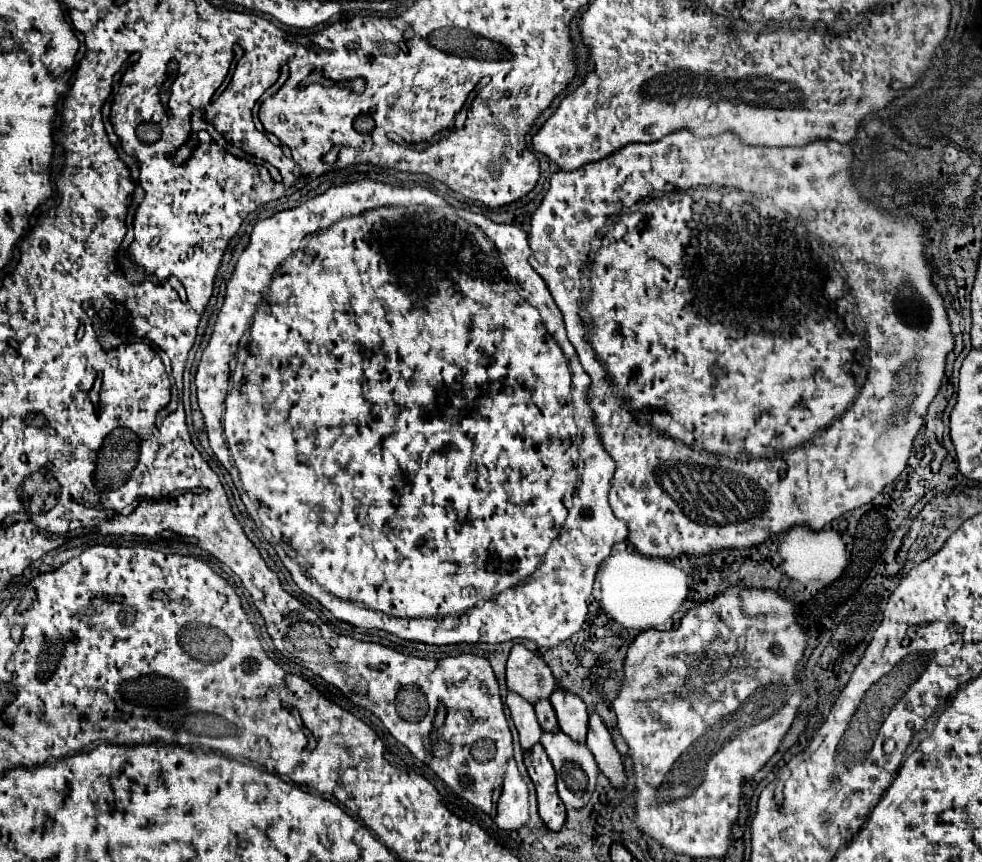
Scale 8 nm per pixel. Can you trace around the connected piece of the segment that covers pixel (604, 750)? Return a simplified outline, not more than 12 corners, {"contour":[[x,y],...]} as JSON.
{"contour":[[589,714],[587,748],[615,790],[627,784],[621,756],[597,714]]}

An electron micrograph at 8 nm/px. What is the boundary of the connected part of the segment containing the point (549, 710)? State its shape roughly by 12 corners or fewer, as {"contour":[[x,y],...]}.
{"contour":[[549,700],[535,704],[539,724],[545,732],[557,732],[555,710]]}

